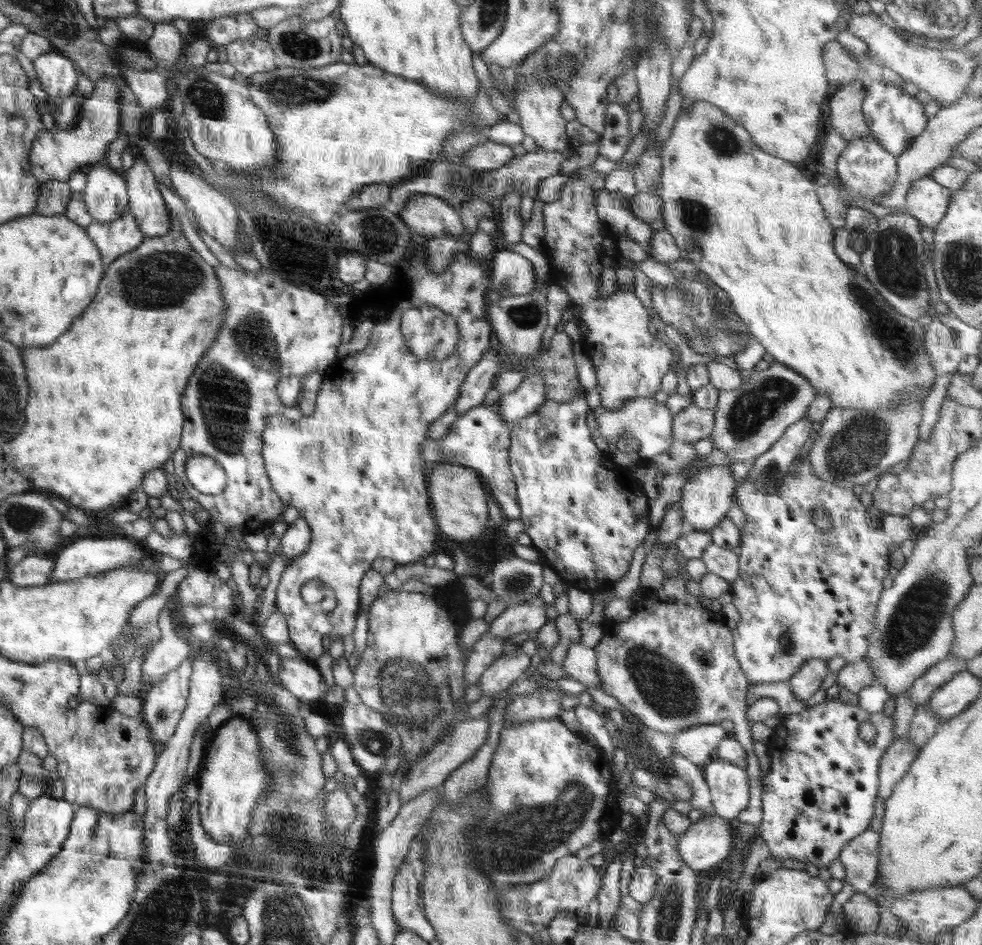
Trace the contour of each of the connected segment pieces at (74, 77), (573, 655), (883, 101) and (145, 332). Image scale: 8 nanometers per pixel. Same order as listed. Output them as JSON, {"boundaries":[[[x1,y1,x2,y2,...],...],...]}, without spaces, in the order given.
{"boundaries":[[[53,50,34,59,33,64,38,82,49,98,72,97,79,76,72,59]],[[580,641,569,644,561,667,567,676,581,682,587,688,601,690,597,675,597,654,593,648,586,647]],[[874,81,867,87,866,98,861,104,861,109,872,137,893,155,904,152,910,143,922,134,929,119,919,100,910,96,902,87,884,81]],[[173,230,162,236,146,238,138,248,123,254,106,267,103,280,99,282,100,294,96,294,96,302,92,302,92,310,88,310,88,314,84,314,84,318,80,318,80,322,76,322,76,326,72,326,72,330,68,330,68,334,60,338,60,342,52,342,52,346,42,346,36,350,20,348,24,374,28,376,28,388,30,388,28,406,26,406,26,424,18,432,18,436,2,444,4,463,23,472,24,476,35,484,36,490,48,490,60,497,60,500,68,500,74,508,81,509,90,515,94,515,98,510,106,510,112,504,135,493,142,478,145,478,152,470,160,469,180,445,184,426,184,415,181,409,184,389,198,361,203,357,204,351,213,343,223,319,225,306,215,270,216,267,207,264,200,254,194,251,184,234]]]}

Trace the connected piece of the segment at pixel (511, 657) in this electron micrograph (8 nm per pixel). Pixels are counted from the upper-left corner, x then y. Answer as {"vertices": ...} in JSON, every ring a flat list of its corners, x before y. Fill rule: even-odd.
{"vertices":[[521,648,497,658,479,678,482,696,494,697,514,681,525,678,531,663,532,659]]}

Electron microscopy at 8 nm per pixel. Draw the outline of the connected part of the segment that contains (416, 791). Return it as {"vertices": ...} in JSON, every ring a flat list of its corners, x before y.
{"vertices":[[488,715,456,724,453,732,446,737,444,742,436,744,408,771,408,775,404,777,400,787,400,802,407,803,429,788,435,788,442,784,453,770,456,770,462,763,470,760,480,746,484,744,488,727]]}

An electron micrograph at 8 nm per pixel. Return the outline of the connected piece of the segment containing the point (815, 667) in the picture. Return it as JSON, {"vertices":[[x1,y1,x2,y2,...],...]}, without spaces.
{"vertices":[[813,658,800,667,786,682,796,699,808,700,821,687,823,678,829,673,828,658]]}

